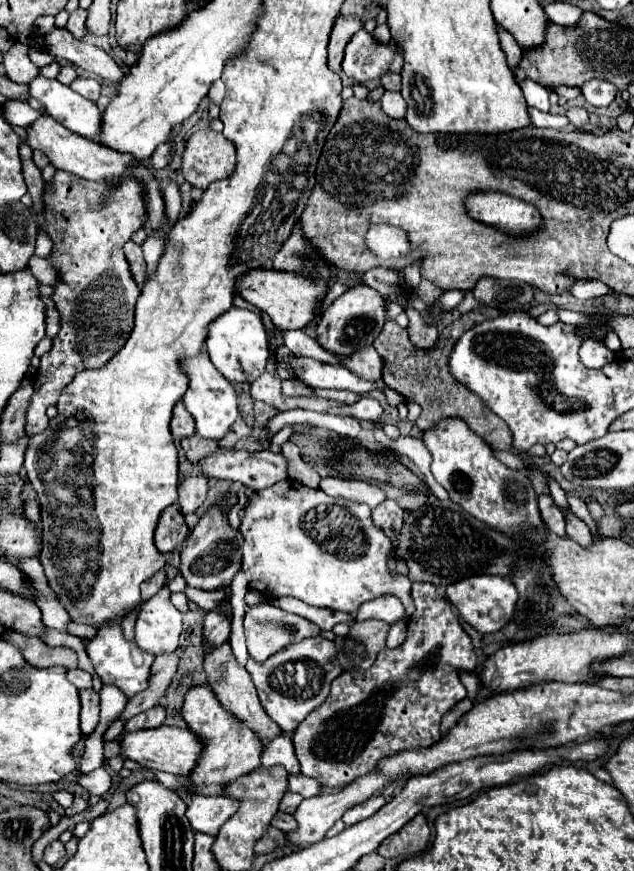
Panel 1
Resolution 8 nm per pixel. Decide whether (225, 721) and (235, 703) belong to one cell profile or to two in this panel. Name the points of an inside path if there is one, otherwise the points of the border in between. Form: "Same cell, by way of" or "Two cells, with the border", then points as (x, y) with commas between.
Two cells, with the border (207, 683), (217, 695), (219, 702), (239, 720), (243, 720), (253, 732), (256, 732), (261, 737), (264, 747)

